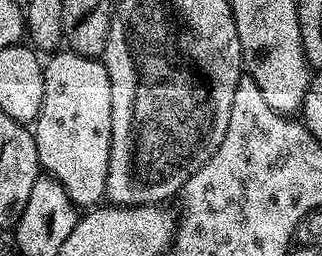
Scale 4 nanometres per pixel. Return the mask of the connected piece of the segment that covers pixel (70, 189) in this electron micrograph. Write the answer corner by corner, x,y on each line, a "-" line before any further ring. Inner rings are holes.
57,52
44,66
42,108
34,123
40,169
62,188
77,208
92,208
105,197
106,176
110,168
110,76
100,58
87,58
71,52

